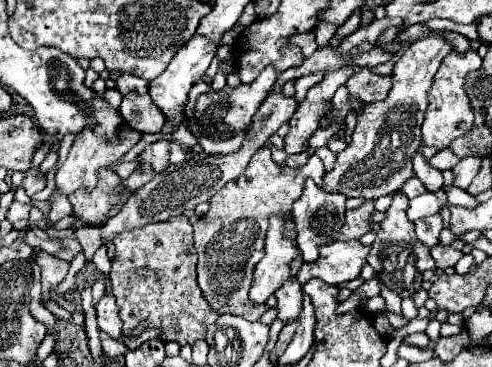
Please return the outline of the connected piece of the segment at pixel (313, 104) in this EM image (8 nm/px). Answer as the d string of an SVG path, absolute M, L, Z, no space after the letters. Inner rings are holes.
M355 46L349 50L349 58L345 60L345 66L341 66L339 70L327 72L323 76L323 80L315 86L311 86L305 94L305 100L299 102L293 118L289 120L291 130L285 138L285 152L287 154L299 154L303 142L309 140L309 136L317 130L321 116L331 108L331 98L337 92L337 88L345 86L345 82L349 80L349 76L353 74L355 58L361 54L361 50Z

